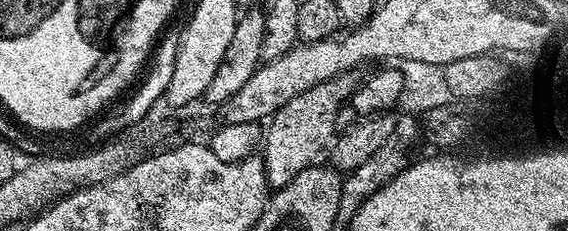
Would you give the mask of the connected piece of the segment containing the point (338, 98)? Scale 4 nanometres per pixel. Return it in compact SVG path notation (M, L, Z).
M351 70L325 83L317 84L316 87L302 92L301 95L294 96L274 114L263 141L267 181L272 188L288 185L297 174L316 162L318 158L316 156L323 147L325 149L328 146L336 132L336 115L346 106L361 83L357 75L354 70Z

